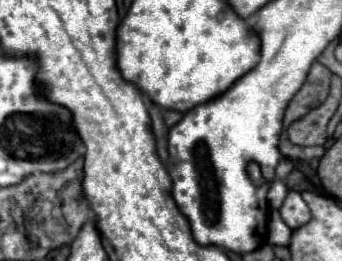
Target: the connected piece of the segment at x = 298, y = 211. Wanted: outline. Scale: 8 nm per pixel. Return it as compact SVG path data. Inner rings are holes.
M289 190L289 192L287 192L285 202L283 202L283 206L279 208L279 214L281 214L283 222L285 222L289 228L293 228L293 230L299 228L299 226L303 226L303 224L307 224L307 222L309 222L309 216L311 216L309 206L307 206L305 200L301 198L301 194L295 192L295 190Z

